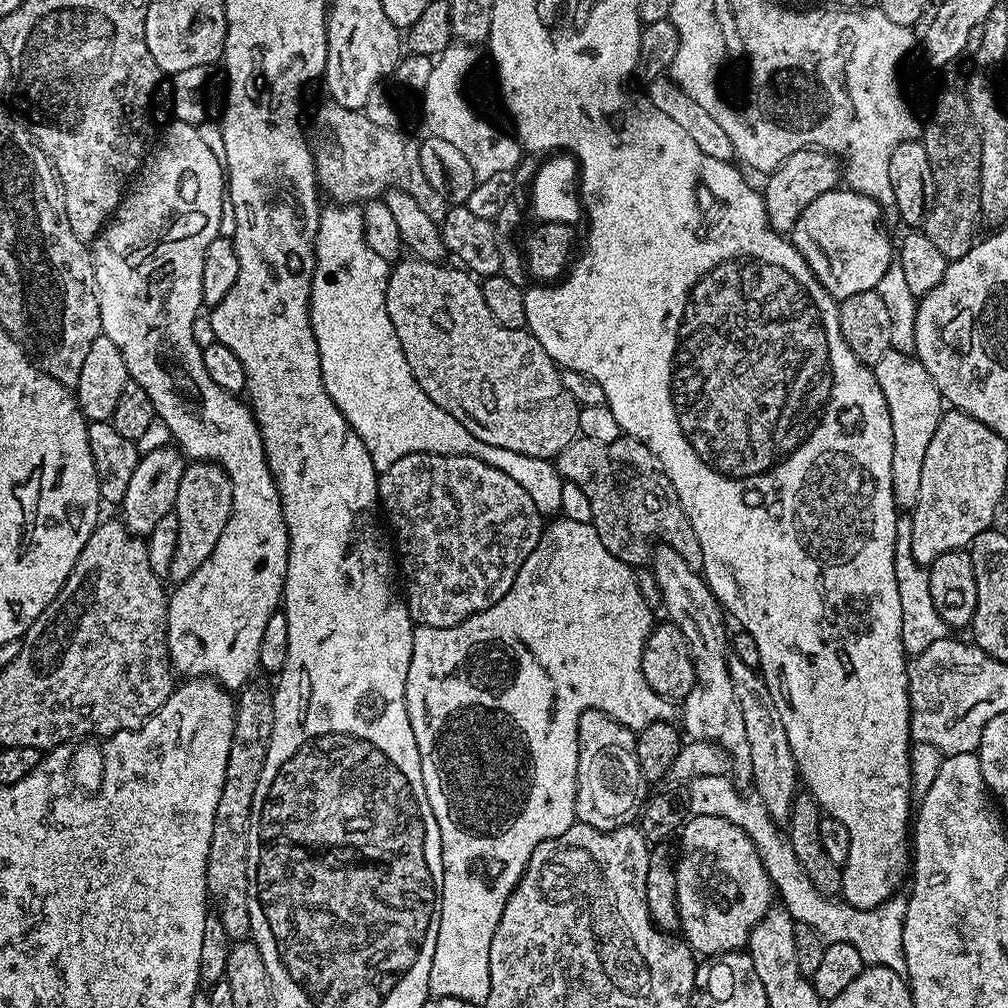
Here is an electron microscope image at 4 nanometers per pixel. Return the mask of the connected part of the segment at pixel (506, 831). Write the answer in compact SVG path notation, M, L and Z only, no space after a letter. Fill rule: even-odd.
M556 518L545 527L544 533L540 535L538 546L530 554L530 558L526 558L526 562L522 566L522 570L518 570L518 574L514 578L514 586L510 586L510 590L506 590L506 594L498 601L494 602L494 606L490 606L486 611L480 612L476 616L471 616L468 620L463 620L461 624L455 624L449 628L426 628L423 626L417 627L412 633L412 657L410 658L410 670L406 674L406 710L410 718L410 726L414 730L414 742L418 742L418 754L422 762L422 782L426 786L426 798L430 802L430 806L434 810L434 818L438 822L438 830L442 838L442 866L444 867L444 881L442 882L442 890L440 891L440 921L438 922L438 938L434 946L434 962L430 962L430 968L442 968L440 972L448 972L444 968L452 968L450 962L460 964L460 1000L470 1002L474 1006L483 1006L486 998L490 994L490 942L494 938L494 930L498 926L498 922L502 918L502 910L506 906L507 898L504 892L511 894L512 889L516 887L520 881L521 874L526 870L528 859L534 849L541 842L549 840L560 834L563 834L571 828L572 824L577 823L576 818L576 771L578 770L578 720L582 713L591 708L599 708L600 711L606 713L610 718L614 718L619 724L625 724L628 728L639 730L650 726L659 720L675 721L678 716L678 708L675 703L663 700L658 694L654 694L654 690L650 690L650 686L646 682L646 678L642 674L642 654L644 653L644 643L648 640L649 634L654 627L654 610L646 604L645 598L642 596L642 591L639 589L637 573L633 571L629 565L621 562L618 558L614 558L614 554L610 554L610 550L606 550L606 546L602 546L602 538L598 538L598 534L594 530L592 523L574 522L573 520L565 520ZM488 836L492 839L492 848L516 848L516 872L508 872L508 876L500 875L500 864L492 864L492 872L497 872L496 880L476 880L476 876L472 876L472 864L468 864L468 860L460 860L460 856L468 856L468 852L472 852L472 856L476 856L476 852L480 852L480 856L484 856L484 844L488 844Z

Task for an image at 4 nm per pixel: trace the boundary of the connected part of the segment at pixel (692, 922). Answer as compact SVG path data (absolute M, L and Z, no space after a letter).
M692 816L685 823L679 840L680 852L678 848L674 863L676 909L683 939L693 953L704 958L741 951L751 931L774 904L772 879L766 874L754 842L726 818L701 816Z

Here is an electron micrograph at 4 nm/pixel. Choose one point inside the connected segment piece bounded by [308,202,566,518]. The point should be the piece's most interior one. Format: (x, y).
(363, 368)

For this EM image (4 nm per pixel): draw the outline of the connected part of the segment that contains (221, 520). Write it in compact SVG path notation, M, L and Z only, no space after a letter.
M206 460L188 462L184 465L182 482L178 482L178 498L174 509L178 518L178 546L174 548L174 562L170 564L167 579L179 582L190 578L210 554L214 545L222 538L226 522L232 513L232 483L230 478L217 464Z

